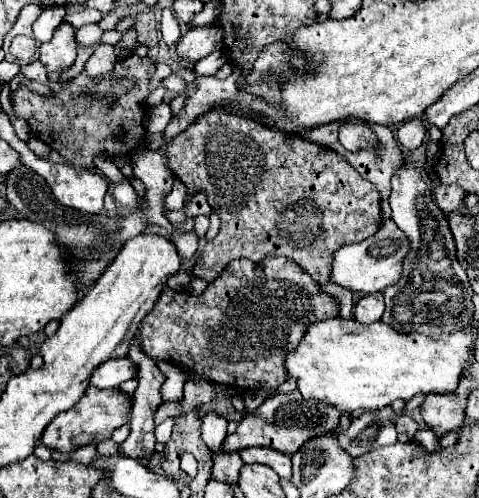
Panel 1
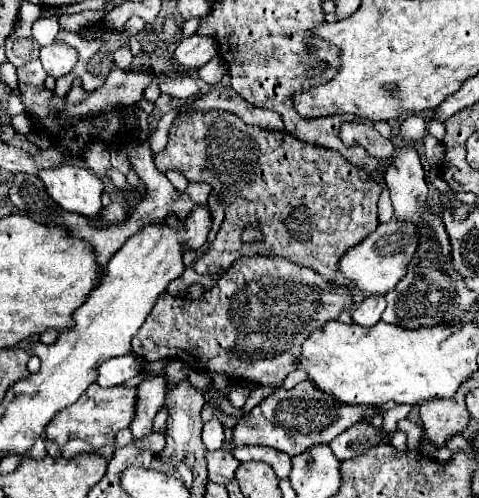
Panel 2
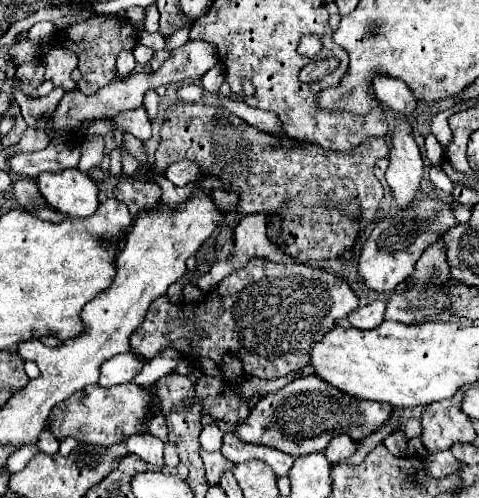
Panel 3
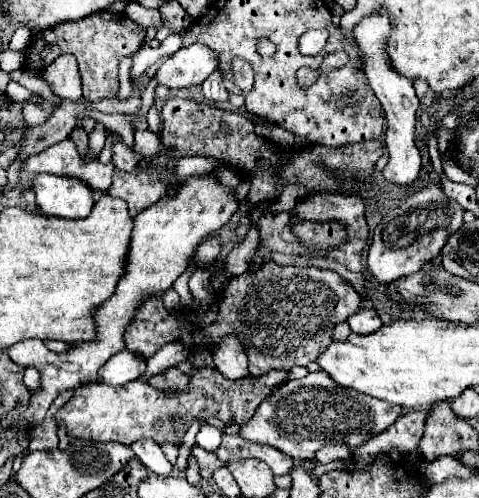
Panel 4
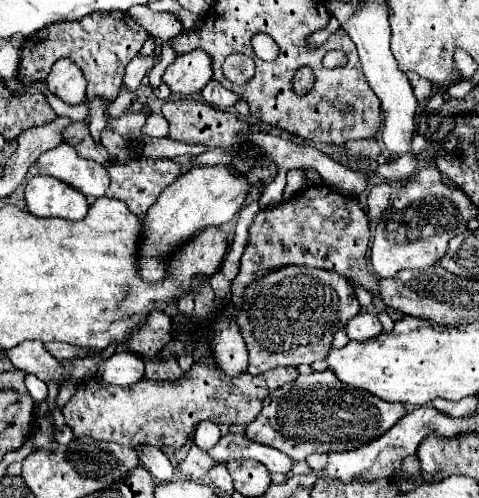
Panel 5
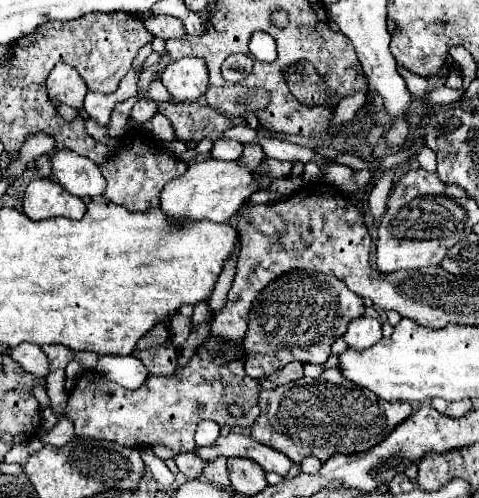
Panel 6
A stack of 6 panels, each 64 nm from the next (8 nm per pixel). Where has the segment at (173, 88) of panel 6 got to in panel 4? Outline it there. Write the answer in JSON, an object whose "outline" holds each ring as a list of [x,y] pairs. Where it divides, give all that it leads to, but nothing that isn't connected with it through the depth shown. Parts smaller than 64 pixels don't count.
{"outline":[[[192,44],[168,56],[158,68],[156,80],[168,88],[192,88],[202,84],[216,68],[216,52],[204,44]]]}

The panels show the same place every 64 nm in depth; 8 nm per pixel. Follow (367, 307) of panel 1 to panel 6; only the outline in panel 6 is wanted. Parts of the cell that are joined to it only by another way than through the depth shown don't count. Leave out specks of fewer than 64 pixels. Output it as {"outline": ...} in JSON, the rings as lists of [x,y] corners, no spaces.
{"outline":[[[368,316],[354,318],[348,324],[348,330],[344,334],[346,344],[356,350],[364,350],[364,348],[376,344],[376,340],[380,340],[380,338],[382,338],[380,322],[376,318],[368,318]]]}

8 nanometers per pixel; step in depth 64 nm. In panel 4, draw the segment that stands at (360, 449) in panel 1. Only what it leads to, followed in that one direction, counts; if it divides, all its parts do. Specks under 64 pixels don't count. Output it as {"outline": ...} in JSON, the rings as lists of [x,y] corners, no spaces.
{"outline":[[[326,444],[324,448],[320,448],[320,452],[316,452],[316,460],[320,460],[320,464],[328,464],[334,460],[344,460],[350,456],[350,446],[348,444]]]}

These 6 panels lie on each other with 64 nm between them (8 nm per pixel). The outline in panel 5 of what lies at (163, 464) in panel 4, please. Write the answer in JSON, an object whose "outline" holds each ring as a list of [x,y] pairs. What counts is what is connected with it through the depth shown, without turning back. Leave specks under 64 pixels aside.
{"outline":[[[140,444],[136,452],[140,458],[140,464],[150,472],[154,482],[166,482],[174,478],[174,466],[170,464],[170,460],[164,456],[160,448],[154,448],[150,444]]]}

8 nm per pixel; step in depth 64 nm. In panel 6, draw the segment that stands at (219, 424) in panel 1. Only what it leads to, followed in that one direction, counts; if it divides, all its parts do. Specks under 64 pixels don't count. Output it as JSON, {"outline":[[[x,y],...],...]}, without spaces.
{"outline":[[[202,420],[198,424],[198,430],[196,430],[196,446],[202,448],[202,446],[210,446],[216,442],[216,438],[220,436],[220,426],[216,422],[210,422],[210,420]]]}

